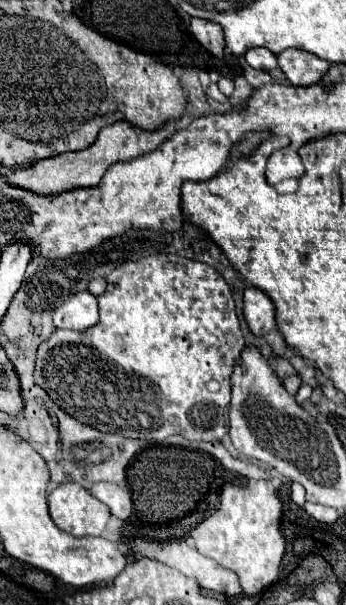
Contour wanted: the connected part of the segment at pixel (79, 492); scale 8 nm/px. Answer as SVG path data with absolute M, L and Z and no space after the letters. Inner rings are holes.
M65 483L55 487L49 493L47 503L53 523L77 537L101 535L107 521L111 519L107 505L91 497L91 493L79 483Z

